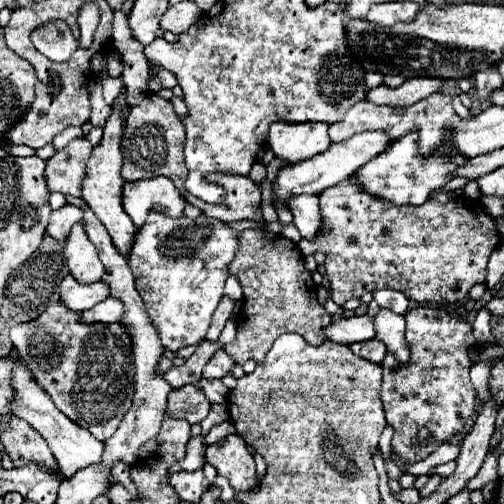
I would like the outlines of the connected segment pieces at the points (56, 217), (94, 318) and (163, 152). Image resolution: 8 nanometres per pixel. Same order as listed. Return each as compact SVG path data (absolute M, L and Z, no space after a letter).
M64 205L58 211L52 211L50 223L46 227L46 233L50 237L54 237L56 241L64 241L72 229L74 223L78 223L82 219L82 209L74 207L74 205Z
M106 297L102 303L94 305L92 309L82 311L80 319L82 323L116 323L122 313L124 313L122 301L114 297Z
M146 95L146 99L130 109L122 135L122 177L124 181L140 181L150 177L168 177L182 193L182 181L186 179L184 163L184 127L170 101L160 95Z

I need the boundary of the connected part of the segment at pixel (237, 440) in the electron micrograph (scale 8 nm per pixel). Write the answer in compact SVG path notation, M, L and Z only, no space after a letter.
M228 435L226 439L206 447L206 461L218 469L218 475L232 483L234 491L258 489L256 465L242 437Z

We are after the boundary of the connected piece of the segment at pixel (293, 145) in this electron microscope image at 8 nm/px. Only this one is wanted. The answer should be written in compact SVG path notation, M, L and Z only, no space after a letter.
M284 123L270 125L268 143L276 157L298 163L310 159L330 147L328 123Z

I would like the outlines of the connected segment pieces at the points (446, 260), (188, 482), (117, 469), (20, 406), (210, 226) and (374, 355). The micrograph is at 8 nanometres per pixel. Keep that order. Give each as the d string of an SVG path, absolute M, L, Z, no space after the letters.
M354 177L322 191L318 199L322 211L322 231L318 231L314 241L302 239L298 249L302 255L312 255L316 251L326 255L324 269L332 289L332 301L336 305L344 305L348 299L362 297L362 293L376 289L402 291L416 303L458 303L466 299L472 285L484 283L490 253L500 245L498 227L480 205L480 199L436 193L420 207L398 207L390 201L366 195L366 191L354 183Z
M202 469L198 471L180 471L170 475L170 485L176 489L176 493L180 495L182 501L190 501L190 503L198 503L202 493L210 487L210 483L206 481Z
M112 463L112 465L110 465L110 483L108 483L104 495L108 495L108 489L110 489L110 485L114 485L114 483L126 487L126 489L130 491L130 495L136 495L136 487L134 487L134 483L132 483L132 479L130 479L130 465L128 465L128 463Z
M14 367L12 373L12 383L16 387L16 403L14 403L14 413L16 417L22 417L28 425L32 425L48 443L48 447L52 449L54 457L60 463L60 471L62 475L66 475L66 479L72 479L80 469L90 467L90 465L98 465L102 461L102 451L104 451L104 443L94 439L94 435L90 435L90 431L78 427L74 421L70 421L66 415L62 415L50 395L46 395L46 391L42 391L36 381L30 377L30 371L26 371L26 367Z
M156 211L148 215L136 235L128 265L136 281L136 291L168 351L176 353L204 339L224 291L228 263L236 251L238 237L220 219L204 215L196 219L172 219Z
M370 339L370 341L362 341L362 343L352 343L350 349L358 355L358 357L364 357L368 361L374 361L374 363L382 363L384 355L386 355L386 345L378 339Z

